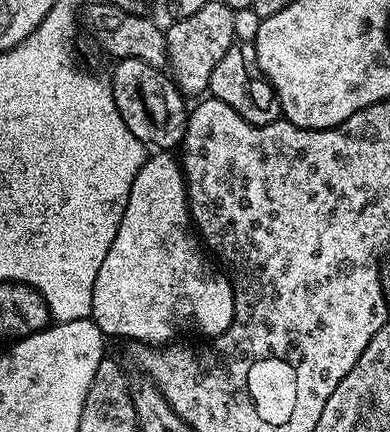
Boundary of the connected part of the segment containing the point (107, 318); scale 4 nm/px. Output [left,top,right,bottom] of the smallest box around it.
[90,150,236,346]

